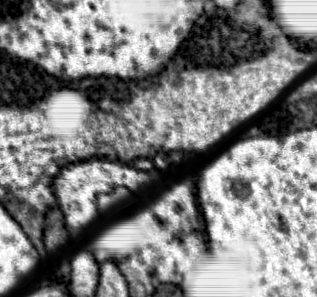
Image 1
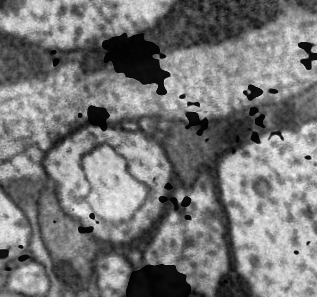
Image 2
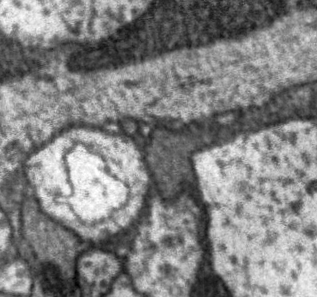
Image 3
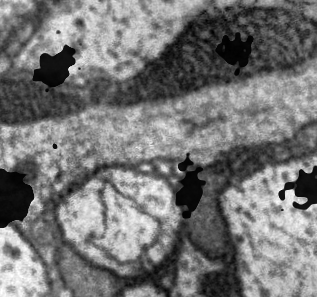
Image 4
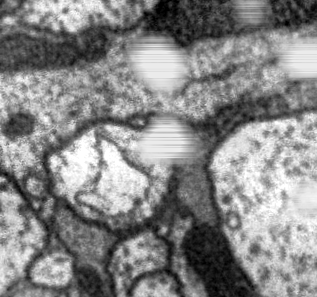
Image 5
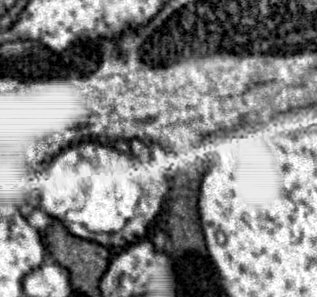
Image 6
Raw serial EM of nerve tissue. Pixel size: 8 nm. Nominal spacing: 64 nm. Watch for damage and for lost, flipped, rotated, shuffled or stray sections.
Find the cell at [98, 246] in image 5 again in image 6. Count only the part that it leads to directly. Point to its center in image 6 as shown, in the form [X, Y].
[87, 261]

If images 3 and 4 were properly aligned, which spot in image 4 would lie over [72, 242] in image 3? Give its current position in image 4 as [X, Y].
[108, 282]

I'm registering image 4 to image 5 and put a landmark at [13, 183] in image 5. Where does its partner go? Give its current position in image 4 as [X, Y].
[20, 231]

